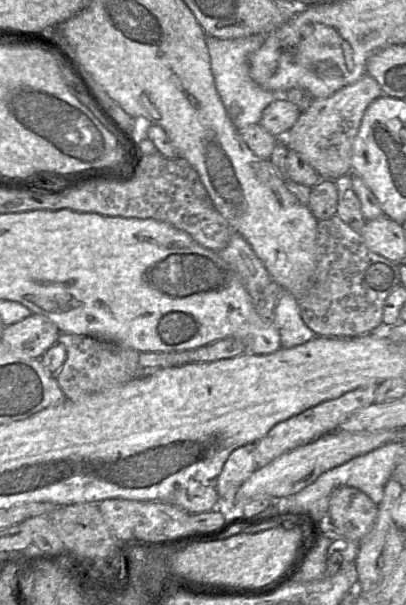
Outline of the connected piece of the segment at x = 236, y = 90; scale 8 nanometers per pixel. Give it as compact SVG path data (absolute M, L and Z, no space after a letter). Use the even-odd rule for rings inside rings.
M265 33L238 39L206 36L216 90L229 118L239 131L250 125L259 124L264 109L280 97L276 92L263 89L256 84L249 73L250 57L263 45L265 39Z

